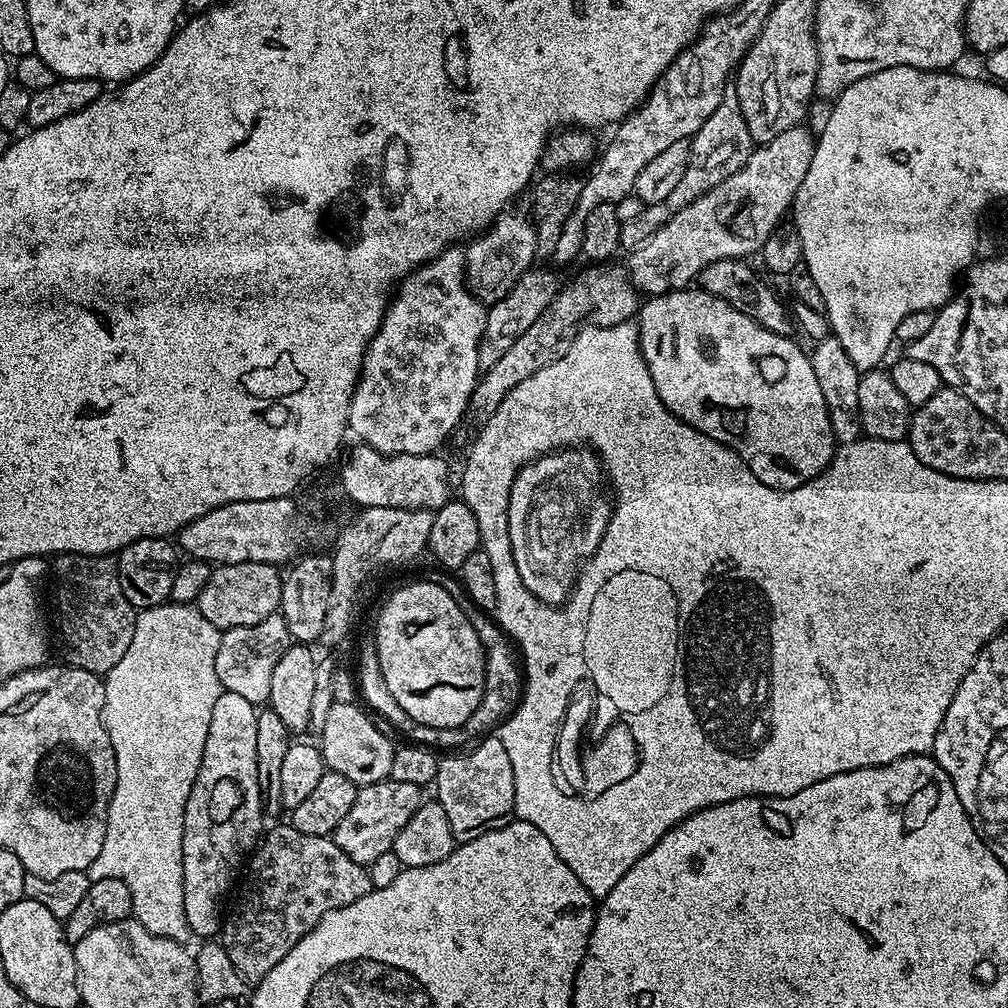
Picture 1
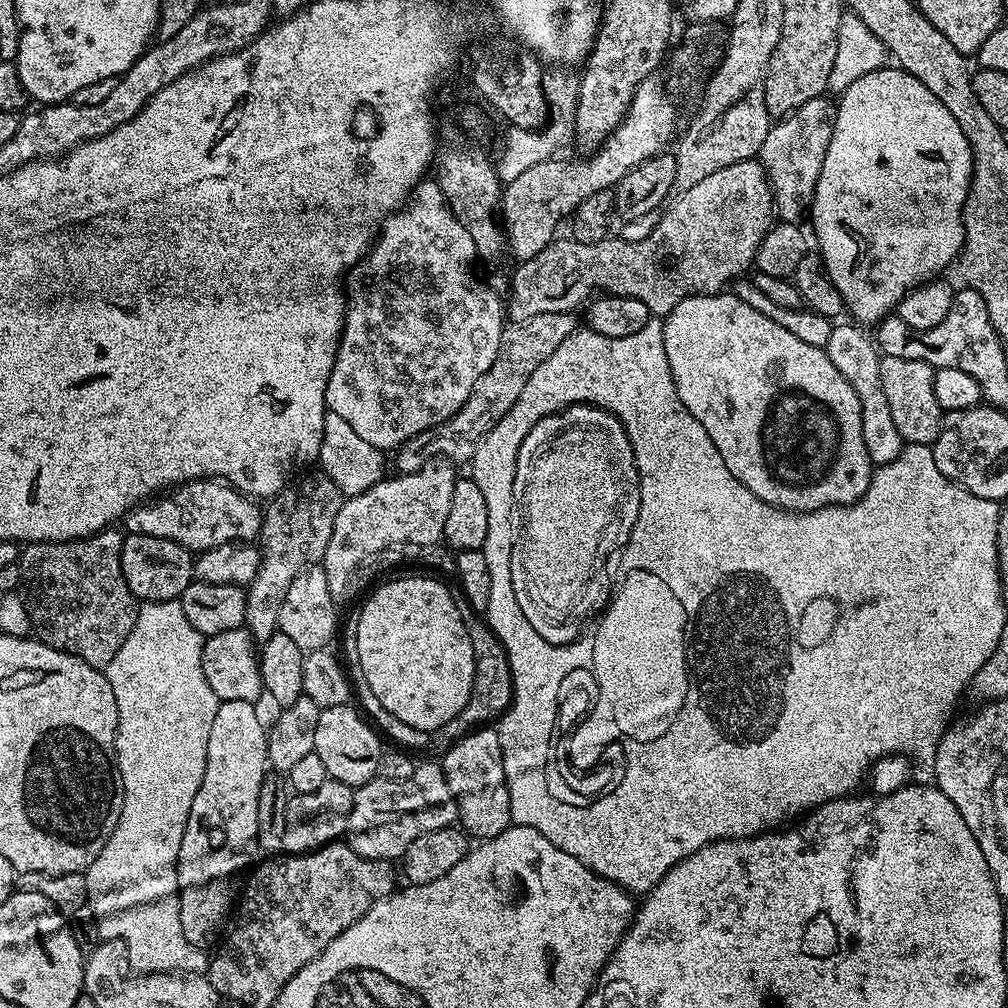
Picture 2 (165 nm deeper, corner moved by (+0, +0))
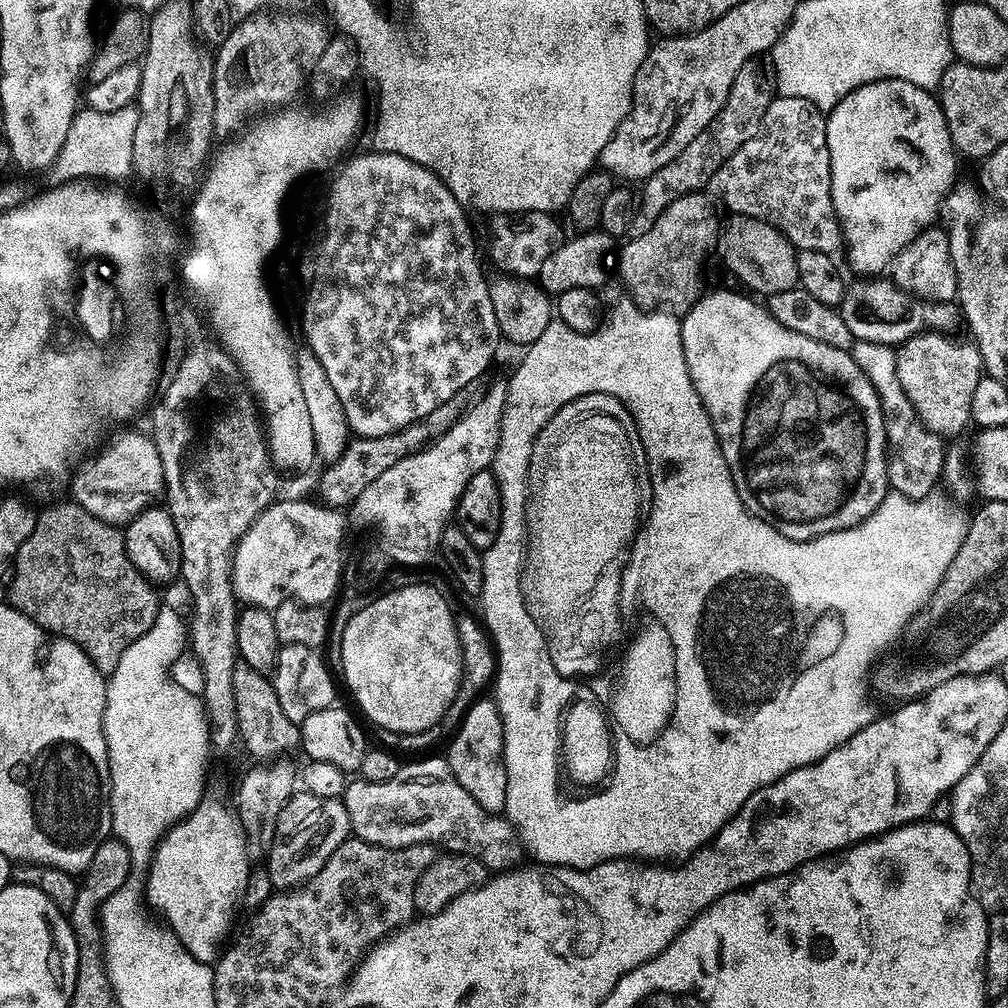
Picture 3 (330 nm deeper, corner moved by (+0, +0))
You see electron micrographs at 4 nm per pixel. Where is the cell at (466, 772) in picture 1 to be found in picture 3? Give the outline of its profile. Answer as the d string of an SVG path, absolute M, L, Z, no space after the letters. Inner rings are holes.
M481 698L468 709L455 729L456 737L448 748L446 759L458 786L482 806L482 810L503 813L506 806L506 766L504 765L504 727L500 707L495 699Z

